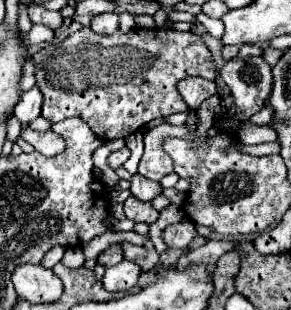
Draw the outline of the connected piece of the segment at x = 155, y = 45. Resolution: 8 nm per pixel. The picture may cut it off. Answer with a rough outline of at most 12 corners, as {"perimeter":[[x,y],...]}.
{"perimeter":[[84,27],[30,57],[42,117],[102,141],[186,111],[204,41]]}

